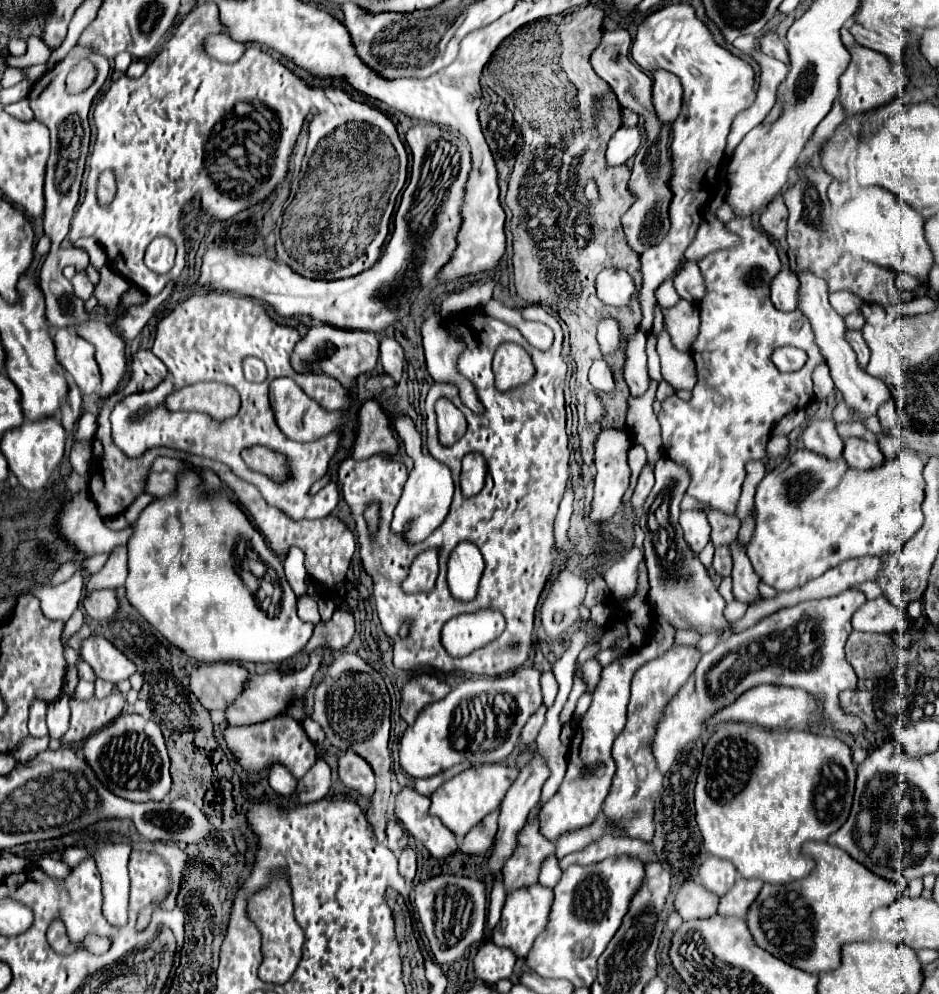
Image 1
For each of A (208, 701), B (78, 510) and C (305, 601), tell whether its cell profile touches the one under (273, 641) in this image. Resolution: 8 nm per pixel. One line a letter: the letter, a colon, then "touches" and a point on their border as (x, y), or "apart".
A: touches (223, 661)
B: touches (131, 535)
C: touches (300, 617)

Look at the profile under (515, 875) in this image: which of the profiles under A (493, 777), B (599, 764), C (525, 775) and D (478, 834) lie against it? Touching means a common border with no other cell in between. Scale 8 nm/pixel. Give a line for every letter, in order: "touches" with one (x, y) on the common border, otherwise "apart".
A: apart
B: touches (542, 832)
C: touches (515, 845)
D: apart

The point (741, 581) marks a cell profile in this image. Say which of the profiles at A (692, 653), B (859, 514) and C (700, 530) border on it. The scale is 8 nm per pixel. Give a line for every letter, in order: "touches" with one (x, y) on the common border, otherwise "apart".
A: apart
B: touches (752, 564)
C: apart

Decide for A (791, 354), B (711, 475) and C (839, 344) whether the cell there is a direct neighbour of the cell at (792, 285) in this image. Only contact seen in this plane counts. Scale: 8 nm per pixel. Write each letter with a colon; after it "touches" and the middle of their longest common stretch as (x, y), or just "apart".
A: apart
B: touches (772, 300)
C: touches (799, 291)

